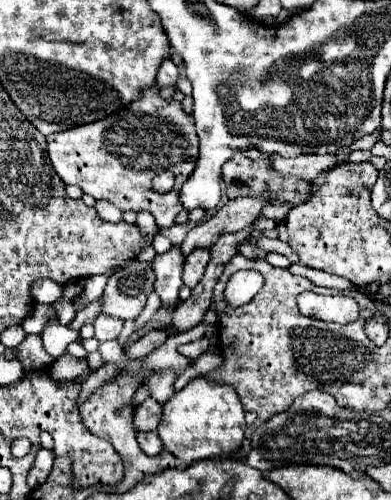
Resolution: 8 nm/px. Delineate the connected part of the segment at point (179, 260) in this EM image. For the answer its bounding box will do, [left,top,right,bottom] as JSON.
[153,245,185,305]

